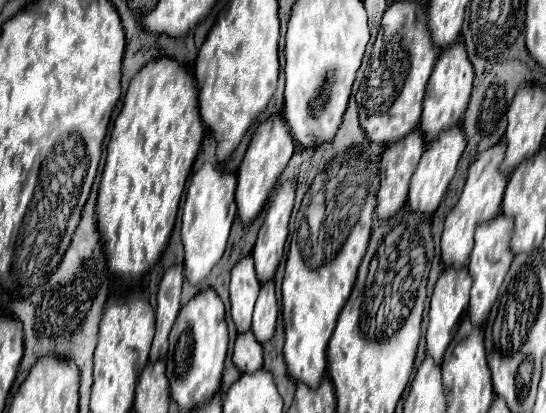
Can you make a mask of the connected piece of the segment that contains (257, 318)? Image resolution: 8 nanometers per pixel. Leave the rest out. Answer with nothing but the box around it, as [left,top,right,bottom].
[252,281,278,343]

